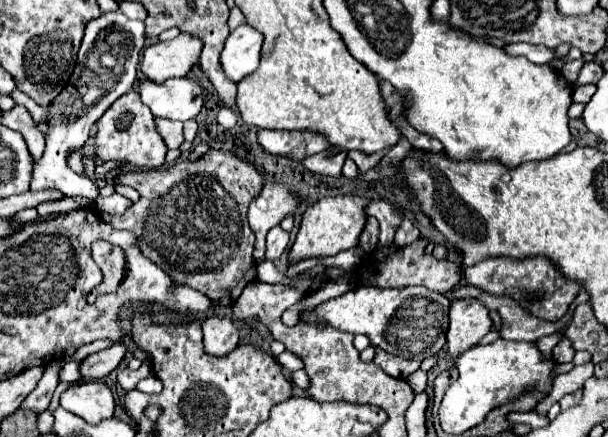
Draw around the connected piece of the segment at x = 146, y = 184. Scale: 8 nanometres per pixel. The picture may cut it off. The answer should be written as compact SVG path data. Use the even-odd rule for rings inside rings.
M208 150L194 162L176 162L174 166L146 172L122 170L118 182L138 190L140 200L134 202L122 216L110 216L100 210L97 210L97 215L114 228L132 230L140 242L142 254L168 272L176 282L202 292L216 306L232 306L242 294L244 286L258 278L256 262L252 258L254 238L248 226L246 210L248 202L252 202L252 198L256 198L256 194L262 190L262 176L252 164L232 152Z

